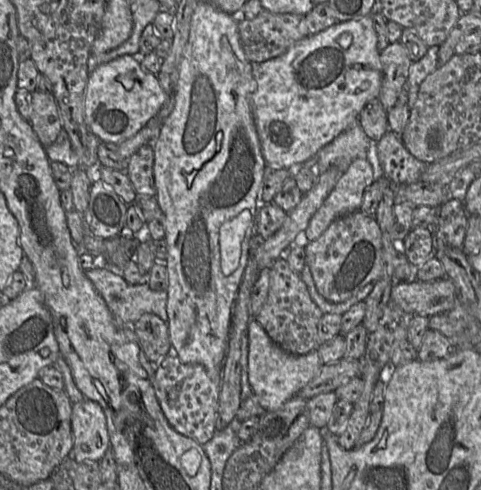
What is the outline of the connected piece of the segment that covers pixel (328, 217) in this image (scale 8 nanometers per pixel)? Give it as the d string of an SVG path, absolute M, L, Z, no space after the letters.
M354 159L311 218L302 239L311 242L317 239L334 220L359 211L364 193L373 182L374 171L370 162L367 159Z

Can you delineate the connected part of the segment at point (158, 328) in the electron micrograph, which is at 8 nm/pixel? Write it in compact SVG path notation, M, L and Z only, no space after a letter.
M144 313L133 324L144 353L152 364L159 363L171 348L168 324L153 313Z

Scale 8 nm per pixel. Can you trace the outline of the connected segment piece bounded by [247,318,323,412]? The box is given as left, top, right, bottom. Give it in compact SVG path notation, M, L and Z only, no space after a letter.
M254 318L248 323L249 340L248 380L265 412L278 410L285 402L298 394L319 372L322 364L318 350L305 355L294 355L284 351L268 336Z

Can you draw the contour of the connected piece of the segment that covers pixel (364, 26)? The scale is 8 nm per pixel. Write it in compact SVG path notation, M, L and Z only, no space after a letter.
M371 14L338 22L297 41L278 57L253 64L256 89L252 94L253 116L262 154L268 165L294 170L358 121L365 105L378 99L382 64Z

